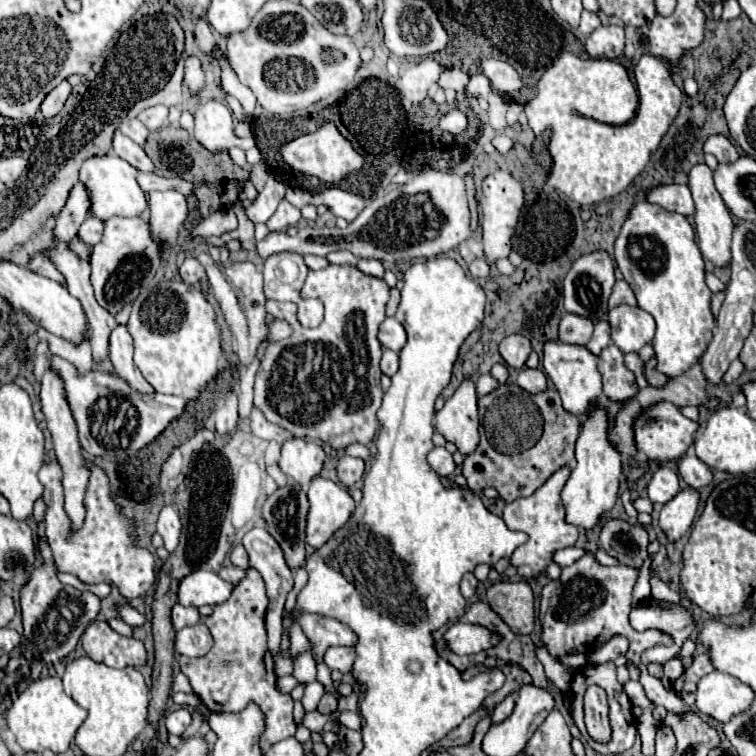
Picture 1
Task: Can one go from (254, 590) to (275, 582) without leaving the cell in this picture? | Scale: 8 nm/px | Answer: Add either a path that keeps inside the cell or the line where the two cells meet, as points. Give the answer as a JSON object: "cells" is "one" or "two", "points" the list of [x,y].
{"cells":"two","points":[[250,568],[256,569],[264,579],[267,597],[269,598],[265,623],[270,656]]}

